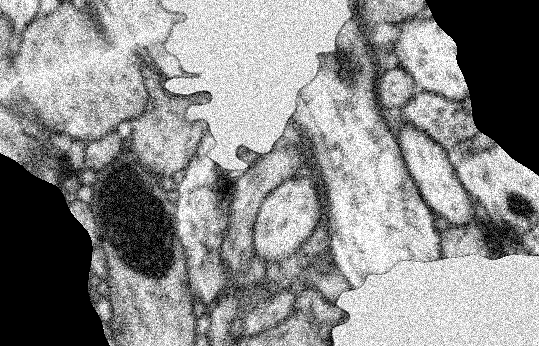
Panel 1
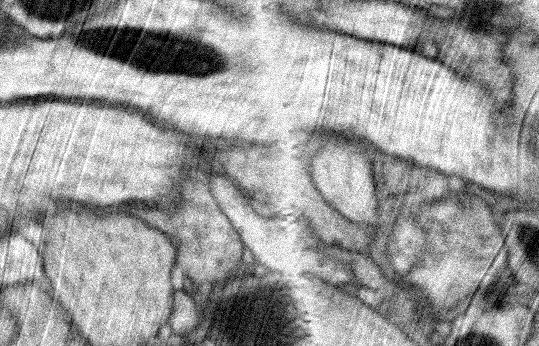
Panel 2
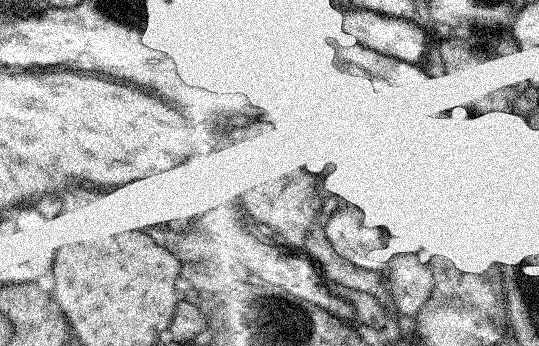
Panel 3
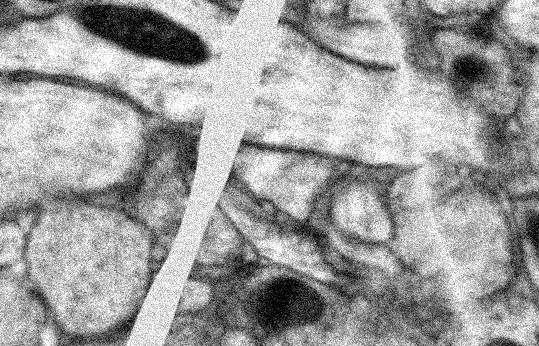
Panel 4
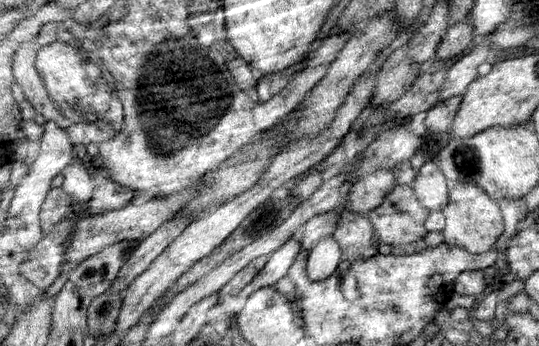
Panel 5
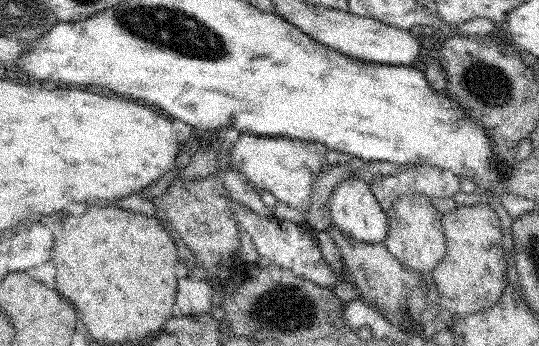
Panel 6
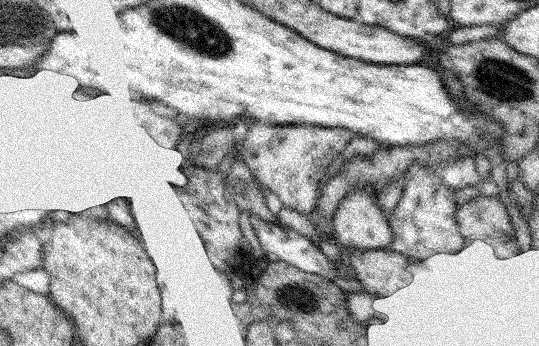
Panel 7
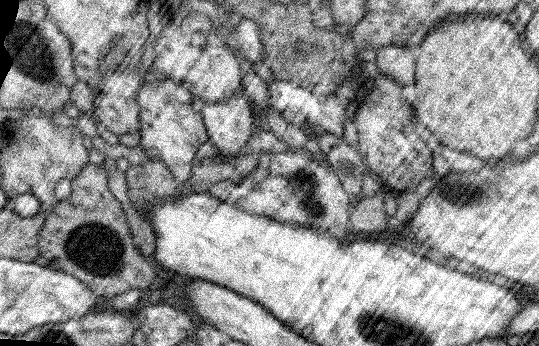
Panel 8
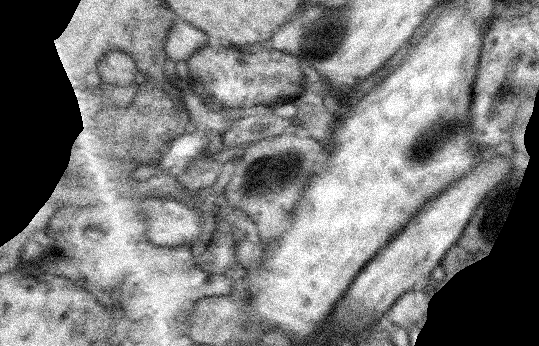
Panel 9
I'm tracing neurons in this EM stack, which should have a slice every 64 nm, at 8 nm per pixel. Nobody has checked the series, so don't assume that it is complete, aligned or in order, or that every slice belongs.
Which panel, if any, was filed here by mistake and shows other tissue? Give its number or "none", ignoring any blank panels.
5

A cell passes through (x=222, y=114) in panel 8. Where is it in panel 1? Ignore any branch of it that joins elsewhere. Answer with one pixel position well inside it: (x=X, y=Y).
(x=288, y=213)

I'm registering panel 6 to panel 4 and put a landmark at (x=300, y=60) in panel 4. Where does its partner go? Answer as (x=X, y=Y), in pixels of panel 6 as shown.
(x=291, y=51)

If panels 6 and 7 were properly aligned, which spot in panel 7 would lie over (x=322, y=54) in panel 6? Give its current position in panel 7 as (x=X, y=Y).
(x=333, y=58)

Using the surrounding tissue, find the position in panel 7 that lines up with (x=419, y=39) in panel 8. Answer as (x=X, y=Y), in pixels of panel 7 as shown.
(x=161, y=330)

